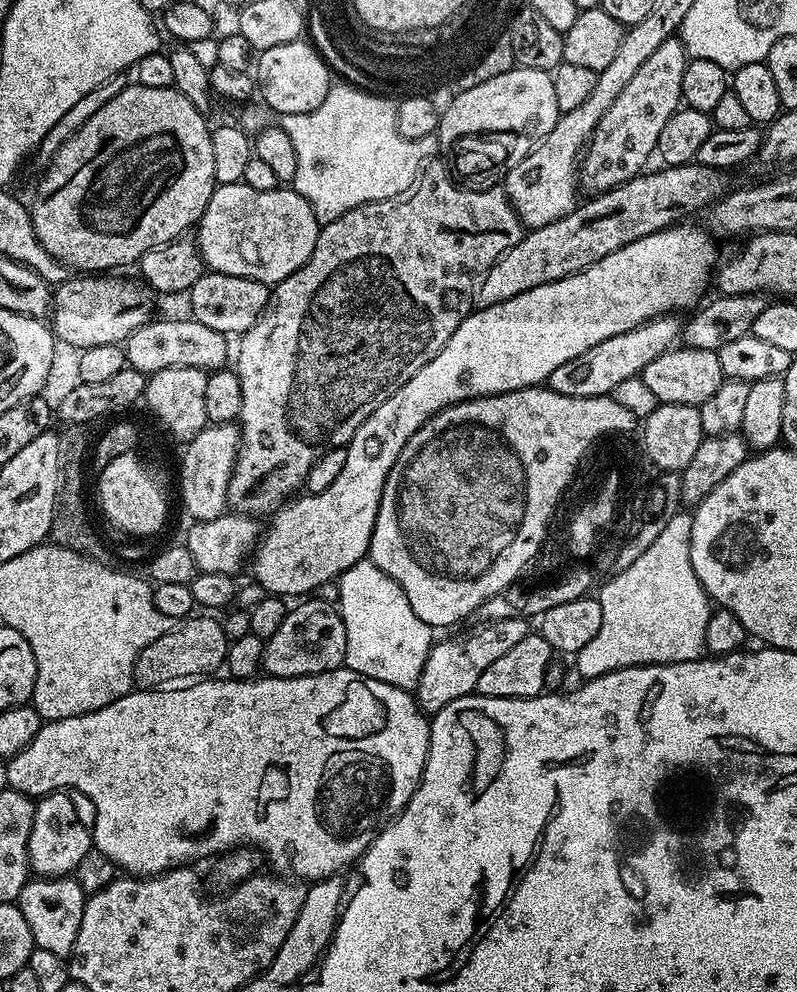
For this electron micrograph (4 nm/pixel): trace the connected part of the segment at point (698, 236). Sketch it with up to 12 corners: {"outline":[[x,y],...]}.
{"outline":[[673,226],[477,307],[271,513],[250,560],[304,598],[367,557],[406,442],[695,309],[717,241]]}

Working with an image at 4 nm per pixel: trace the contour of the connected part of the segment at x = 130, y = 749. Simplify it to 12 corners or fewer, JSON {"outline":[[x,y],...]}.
{"outline":[[343,666],[133,690],[7,761],[136,878],[304,882],[410,802],[430,720]]}

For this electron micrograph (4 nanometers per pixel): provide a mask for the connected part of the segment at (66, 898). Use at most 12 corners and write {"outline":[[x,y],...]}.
{"outline":[[71,876],[32,878],[18,906],[32,943],[71,957],[86,893]]}

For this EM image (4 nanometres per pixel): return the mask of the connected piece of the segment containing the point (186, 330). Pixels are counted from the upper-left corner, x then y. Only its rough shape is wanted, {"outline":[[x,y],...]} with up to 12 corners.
{"outline":[[153,318],[123,341],[127,367],[229,363],[225,333]]}

